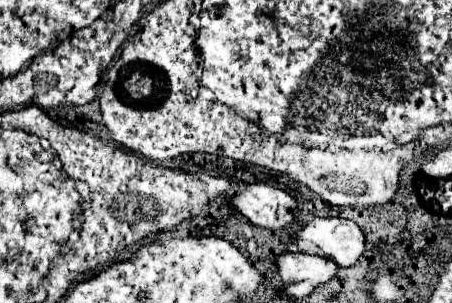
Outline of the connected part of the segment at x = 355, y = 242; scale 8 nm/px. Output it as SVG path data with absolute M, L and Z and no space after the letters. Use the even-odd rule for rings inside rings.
M312 218L298 232L296 238L290 244L286 244L290 252L306 252L322 258L332 258L338 266L354 266L366 252L366 236L362 234L362 228L356 222L344 220L344 218Z

